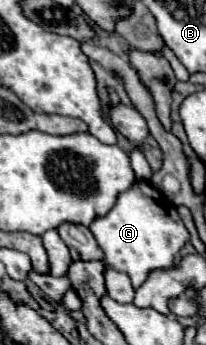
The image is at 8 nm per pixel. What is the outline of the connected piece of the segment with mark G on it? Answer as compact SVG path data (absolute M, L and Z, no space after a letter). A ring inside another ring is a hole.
M137 179L127 191L123 191L117 197L115 207L105 217L97 217L89 229L105 251L105 263L127 273L135 289L143 285L151 269L173 267L175 255L189 241L189 231L185 229L175 205L169 205L169 201L143 179Z

